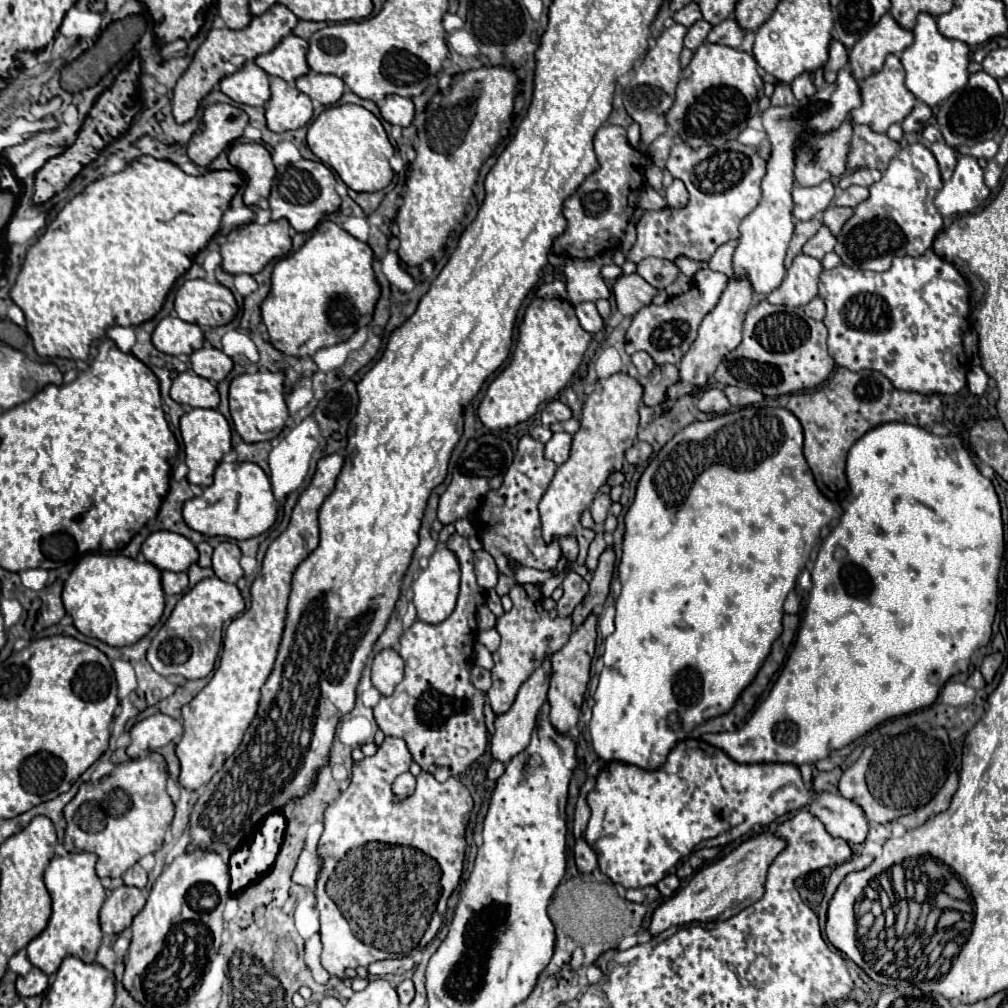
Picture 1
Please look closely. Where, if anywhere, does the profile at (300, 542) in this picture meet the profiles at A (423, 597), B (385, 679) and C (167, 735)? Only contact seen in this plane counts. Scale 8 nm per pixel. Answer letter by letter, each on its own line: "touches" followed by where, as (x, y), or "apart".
A: apart
B: apart
C: touches (182, 730)

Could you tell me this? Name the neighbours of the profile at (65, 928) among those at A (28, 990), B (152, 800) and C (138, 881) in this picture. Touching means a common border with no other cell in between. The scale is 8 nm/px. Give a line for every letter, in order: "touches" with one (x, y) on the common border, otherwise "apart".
A: touches (41, 969)
B: touches (95, 863)
C: apart

